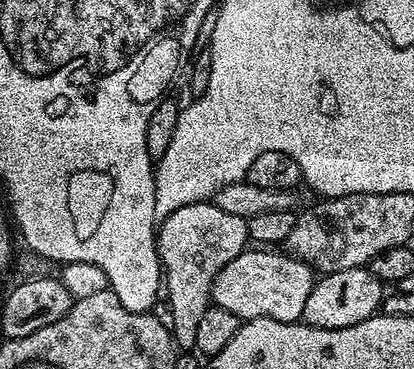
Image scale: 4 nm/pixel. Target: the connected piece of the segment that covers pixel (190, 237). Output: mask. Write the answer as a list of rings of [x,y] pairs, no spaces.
[[[181,202],[174,213],[167,215],[159,224],[156,232],[156,253],[160,257],[162,268],[162,287],[168,291],[168,307],[172,310],[172,323],[170,319],[170,330],[175,346],[181,352],[192,351],[196,345],[198,337],[198,320],[202,318],[202,313],[210,306],[212,296],[212,282],[214,277],[223,267],[230,265],[234,257],[238,257],[249,246],[248,220],[242,217],[234,217],[234,213],[226,213],[226,209],[218,209],[215,202],[208,203],[188,203]]]

